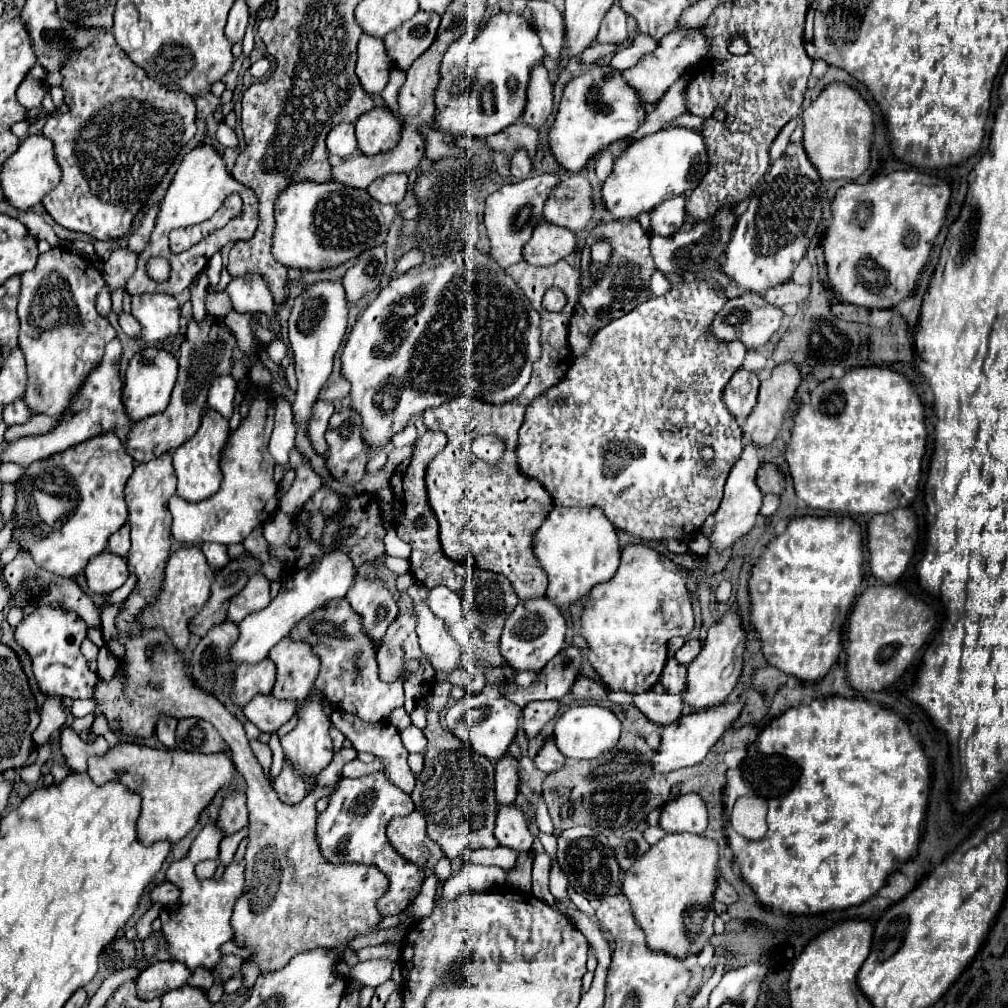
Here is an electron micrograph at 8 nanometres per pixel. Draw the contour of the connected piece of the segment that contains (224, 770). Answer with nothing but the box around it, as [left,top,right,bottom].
[87,743,235,845]

